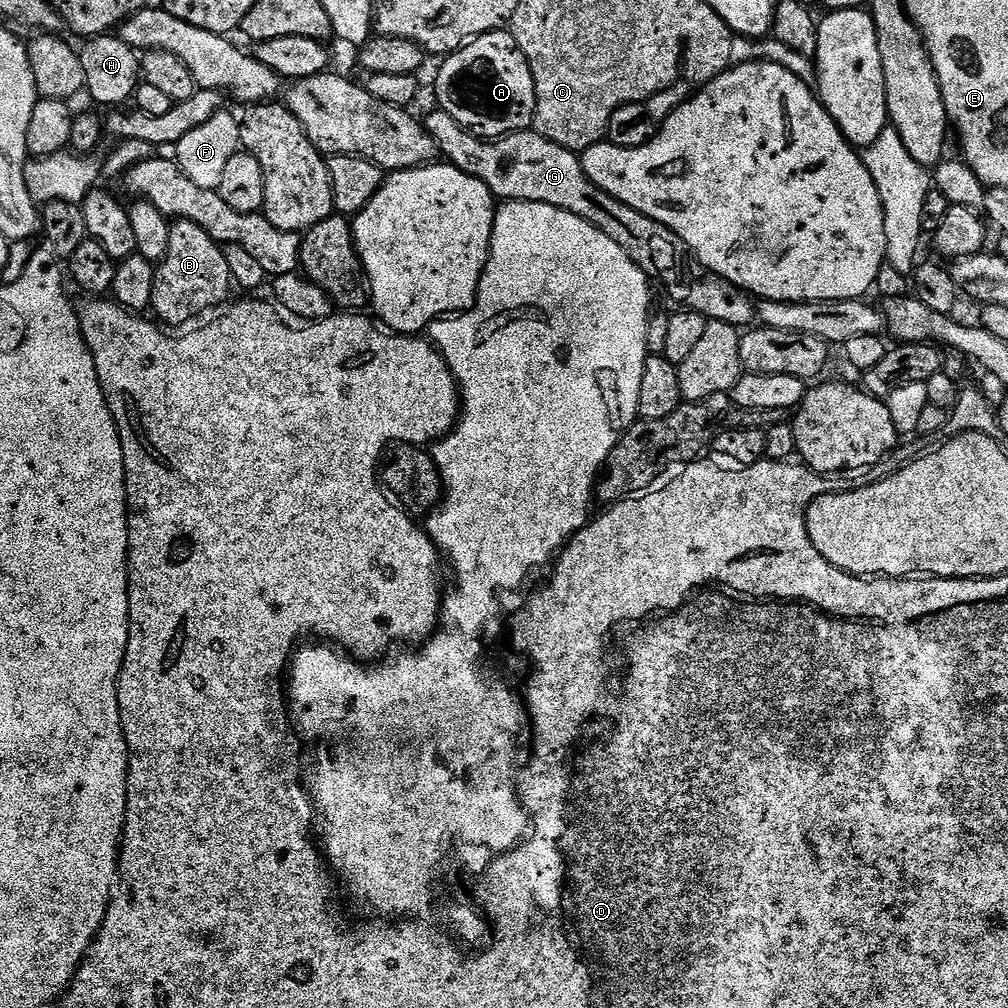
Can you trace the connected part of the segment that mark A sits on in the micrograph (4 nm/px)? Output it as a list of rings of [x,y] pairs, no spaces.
[[[511,31],[487,32],[468,41],[463,48],[443,57],[440,73],[436,76],[436,100],[439,111],[450,114],[458,126],[473,132],[481,140],[498,140],[511,132],[527,132],[536,119],[536,91],[534,74],[513,38]]]

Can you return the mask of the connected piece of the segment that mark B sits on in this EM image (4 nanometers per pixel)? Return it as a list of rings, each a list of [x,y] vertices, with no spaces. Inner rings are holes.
[[[175,221],[170,230],[170,246],[166,246],[164,259],[156,268],[151,306],[151,311],[156,312],[155,319],[165,325],[184,324],[207,308],[218,307],[233,288],[234,281],[230,266],[226,266],[224,248],[194,222]]]

